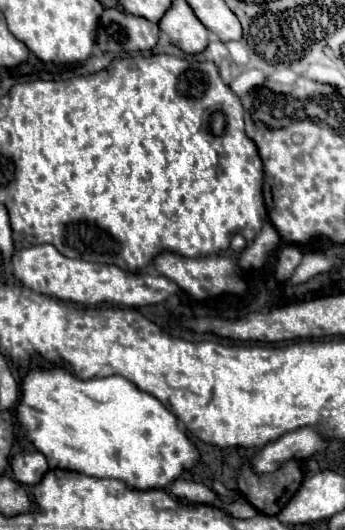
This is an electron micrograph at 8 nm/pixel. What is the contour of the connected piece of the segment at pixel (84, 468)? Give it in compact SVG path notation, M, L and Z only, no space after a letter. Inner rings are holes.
M52 366L52 368L32 368L26 372L26 376L22 378L22 396L20 402L16 406L16 424L20 426L20 434L32 442L32 446L36 450L40 450L50 468L62 468L62 470L74 470L74 472L82 472L86 476L96 476L96 478L116 478L116 480L124 480L130 488L138 488L138 490L150 490L150 488L164 488L168 484L172 484L172 480L176 480L184 468L192 466L198 462L198 452L194 448L194 444L186 438L186 434L178 428L178 420L174 418L174 414L170 410L166 410L162 406L160 400L156 400L152 394L140 390L136 384L132 384L130 380L122 378L122 376L108 376L108 378L92 378L92 380L80 380L76 378L72 372L68 372L62 366Z

